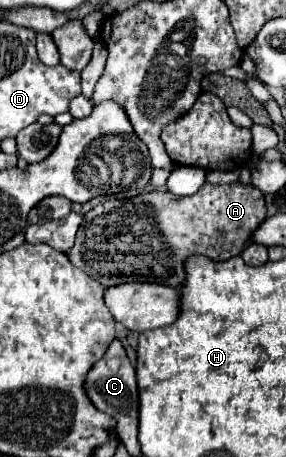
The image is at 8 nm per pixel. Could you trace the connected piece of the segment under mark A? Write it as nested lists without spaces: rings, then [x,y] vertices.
[[[205,182],[191,196],[173,196],[171,192],[151,190],[143,192],[129,200],[109,198],[97,204],[85,214],[85,222],[77,230],[77,240],[71,252],[67,254],[73,266],[95,278],[105,288],[119,286],[125,282],[155,282],[181,288],[185,280],[185,262],[193,254],[205,256],[213,262],[225,262],[233,256],[239,256],[249,242],[249,236],[257,224],[265,220],[265,200],[261,190],[253,184],[233,182],[223,186],[213,186]]]

